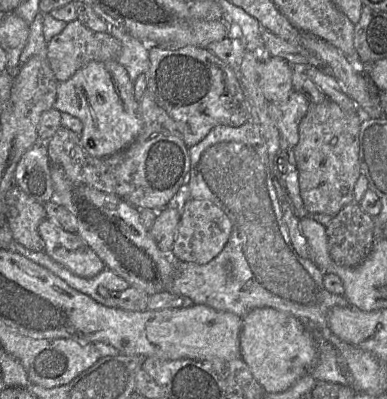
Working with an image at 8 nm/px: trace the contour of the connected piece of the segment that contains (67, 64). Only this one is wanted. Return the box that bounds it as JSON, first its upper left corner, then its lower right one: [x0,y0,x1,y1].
[47,19,121,82]

